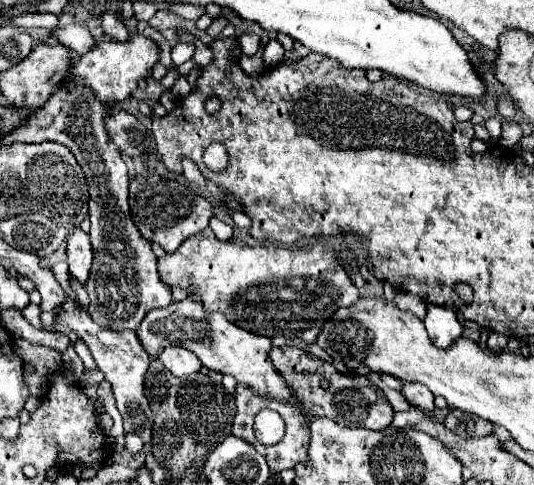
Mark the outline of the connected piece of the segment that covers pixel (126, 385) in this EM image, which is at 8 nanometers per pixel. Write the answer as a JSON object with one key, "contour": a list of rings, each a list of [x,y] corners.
{"contour":[[[70,296],[66,298],[62,310],[54,312],[54,324],[68,326],[90,348],[98,368],[102,370],[106,380],[112,384],[112,390],[116,396],[116,406],[118,406],[122,420],[124,420],[124,430],[138,434],[144,440],[144,444],[148,444],[152,438],[152,410],[150,410],[148,400],[144,396],[144,374],[146,374],[146,368],[150,364],[150,356],[140,346],[138,336],[132,330],[114,332],[114,330],[108,330],[104,326],[94,324],[92,318],[88,316],[88,312],[82,310],[82,306],[76,300],[72,300]]]}

